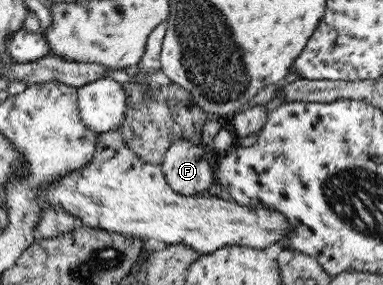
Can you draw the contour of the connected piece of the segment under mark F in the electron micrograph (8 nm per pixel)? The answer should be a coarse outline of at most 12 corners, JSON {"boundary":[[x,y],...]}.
{"boundary":[[187,140],[164,152],[160,170],[181,196],[207,193],[214,179]]}

